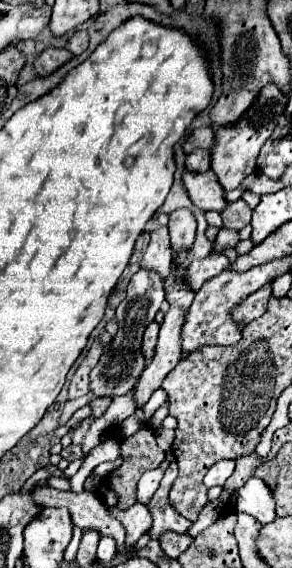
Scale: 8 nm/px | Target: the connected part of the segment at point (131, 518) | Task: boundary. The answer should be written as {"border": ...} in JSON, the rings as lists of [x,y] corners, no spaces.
{"border":[[[133,505],[127,511],[115,511],[115,507],[107,509],[127,529],[127,545],[135,545],[137,539],[151,527],[151,511],[147,505]]]}

